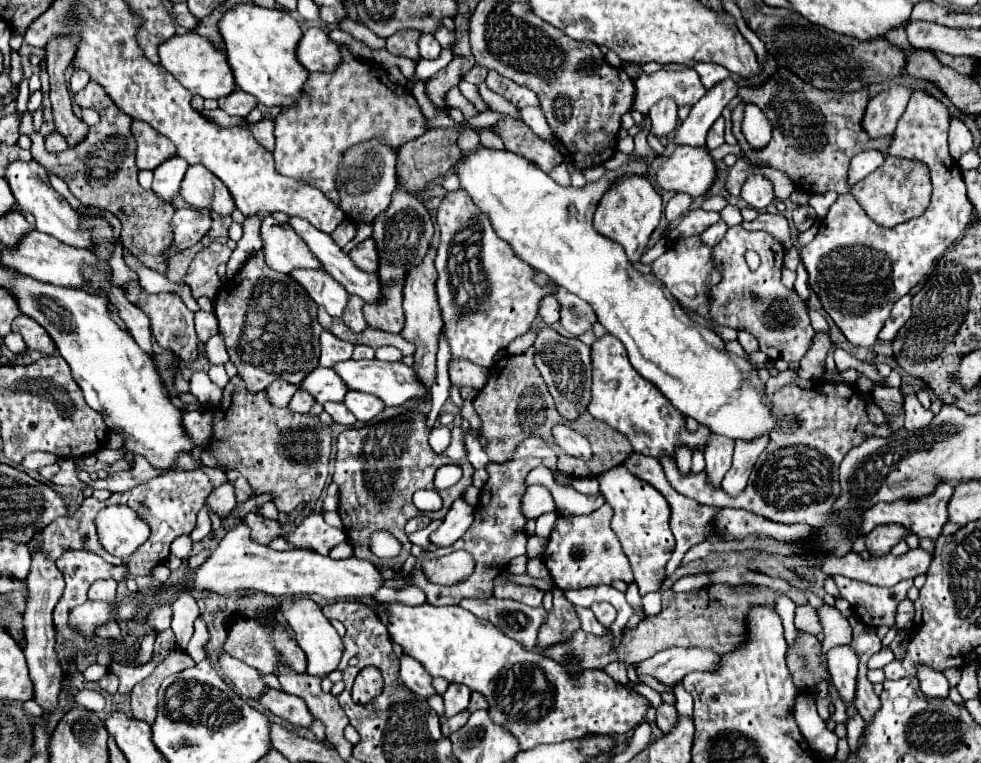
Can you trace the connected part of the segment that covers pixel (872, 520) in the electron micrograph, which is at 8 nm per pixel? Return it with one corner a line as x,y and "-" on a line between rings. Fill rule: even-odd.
945,481
937,483
933,493
917,497
917,499
897,499
893,503
877,503
871,509
863,511
861,515
861,525
859,525
859,533
869,533
873,527
877,525
887,525
887,523
899,523
905,525
907,529
911,529
917,537
931,537
937,539
941,533
943,523
947,523
947,501
951,499
953,487

